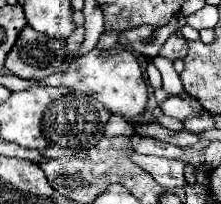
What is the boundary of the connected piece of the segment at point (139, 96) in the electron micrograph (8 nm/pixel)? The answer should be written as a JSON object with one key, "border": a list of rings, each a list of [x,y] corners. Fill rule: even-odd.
{"border":[[[123,48],[91,50],[89,54],[71,60],[67,72],[63,74],[63,88],[79,90],[89,94],[91,98],[97,98],[111,114],[117,114],[131,124],[139,124],[143,118],[141,114],[147,110],[149,94],[143,80],[143,70],[137,58]]]}

